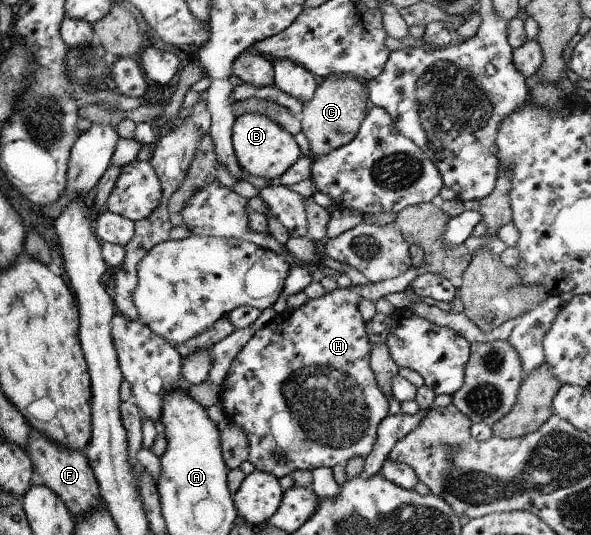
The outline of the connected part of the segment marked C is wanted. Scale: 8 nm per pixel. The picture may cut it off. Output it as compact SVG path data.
M330 75L320 83L312 100L298 113L302 130L310 141L313 157L326 156L329 152L348 144L356 136L370 109L366 82L352 75Z

